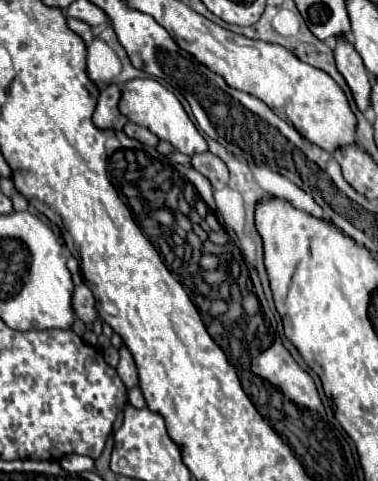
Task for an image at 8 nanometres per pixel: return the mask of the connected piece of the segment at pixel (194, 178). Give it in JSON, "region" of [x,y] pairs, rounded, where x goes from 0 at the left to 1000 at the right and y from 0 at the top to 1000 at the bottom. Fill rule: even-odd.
{"region":[[[492,347],[492,351],[497,351],[497,356],[492,356],[492,372],[508,383],[519,405],[524,405],[540,422],[566,439],[571,426],[563,410],[563,389],[556,376],[524,360],[511,347]]]}

